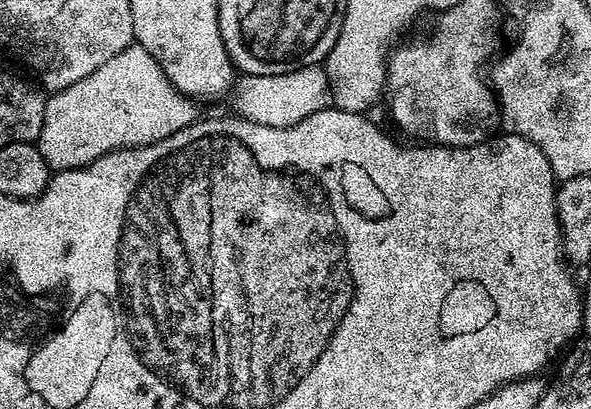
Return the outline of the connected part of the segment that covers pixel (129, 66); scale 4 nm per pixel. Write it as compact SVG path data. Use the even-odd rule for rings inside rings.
M132 43L130 48L121 50L121 54L113 54L109 62L97 66L93 74L81 78L81 82L73 82L73 86L65 86L60 92L52 92L46 97L43 125L37 141L39 153L45 158L47 167L55 172L73 170L119 148L144 148L147 144L161 142L161 138L169 138L169 134L177 134L177 130L185 130L185 126L200 119L199 108L190 96L175 89L161 66L157 66L141 45Z

